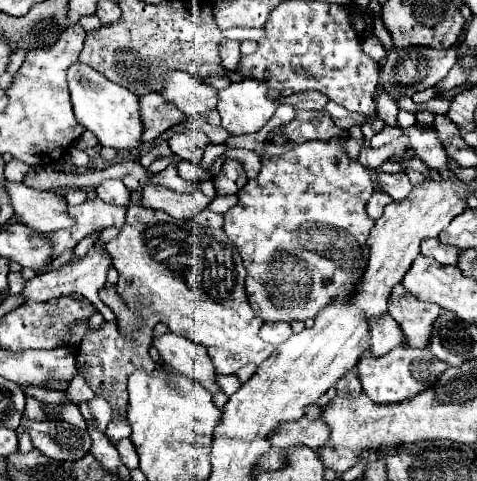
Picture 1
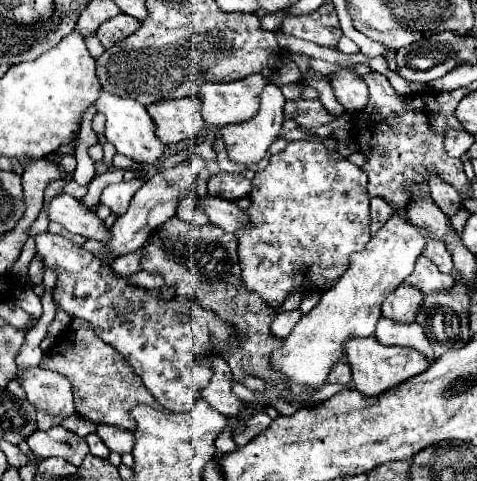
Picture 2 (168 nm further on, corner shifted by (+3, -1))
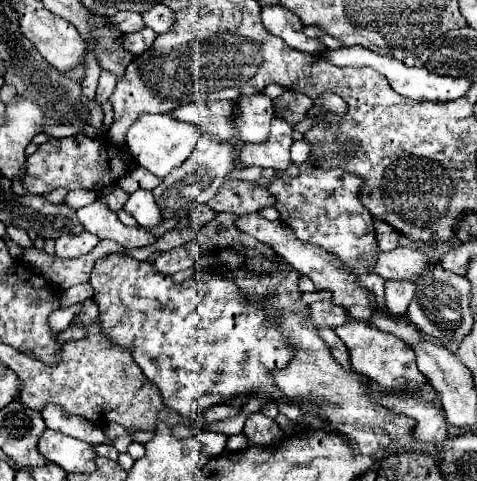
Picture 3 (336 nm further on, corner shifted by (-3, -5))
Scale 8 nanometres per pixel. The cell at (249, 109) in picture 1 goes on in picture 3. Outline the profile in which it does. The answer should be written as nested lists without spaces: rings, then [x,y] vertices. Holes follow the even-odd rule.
[[[273,118],[271,132],[265,142],[245,142],[239,146],[237,156],[243,166],[259,166],[259,168],[271,168],[275,172],[287,170],[291,158],[289,148],[293,144],[293,130],[285,120]]]

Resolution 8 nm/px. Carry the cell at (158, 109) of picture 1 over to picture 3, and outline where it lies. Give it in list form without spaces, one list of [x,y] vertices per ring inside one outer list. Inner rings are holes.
[[[191,102],[171,112],[173,118],[189,122],[201,130],[201,134],[211,134],[215,140],[233,140],[235,128],[231,128],[231,102]]]

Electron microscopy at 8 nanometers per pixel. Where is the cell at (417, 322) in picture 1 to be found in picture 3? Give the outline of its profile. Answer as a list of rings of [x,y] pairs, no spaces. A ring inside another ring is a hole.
[[[393,280],[385,282],[385,304],[391,314],[403,316],[409,308],[413,296],[415,296],[415,284],[393,282]]]

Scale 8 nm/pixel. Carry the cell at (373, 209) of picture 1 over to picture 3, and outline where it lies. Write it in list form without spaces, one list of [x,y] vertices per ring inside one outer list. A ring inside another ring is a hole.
[[[375,218],[375,232],[377,232],[377,242],[379,242],[379,250],[383,252],[391,252],[399,246],[399,232],[393,230],[391,226],[387,226],[383,220]]]

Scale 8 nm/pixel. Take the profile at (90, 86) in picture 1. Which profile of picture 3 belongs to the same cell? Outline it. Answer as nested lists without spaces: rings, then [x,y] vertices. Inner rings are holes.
[[[145,112],[129,126],[125,134],[125,146],[139,166],[147,168],[151,174],[159,178],[165,178],[173,168],[181,166],[191,156],[199,138],[201,138],[201,132],[195,126],[183,124],[175,120],[171,114],[147,114]]]

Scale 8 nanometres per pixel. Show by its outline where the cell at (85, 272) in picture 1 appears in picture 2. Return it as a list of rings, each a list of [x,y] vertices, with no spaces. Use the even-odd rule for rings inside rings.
[[[193,154],[189,156],[187,160],[175,164],[173,168],[167,168],[167,170],[161,170],[157,172],[155,176],[151,176],[143,186],[141,190],[133,196],[131,200],[131,206],[129,210],[117,218],[115,226],[113,226],[113,238],[107,242],[107,248],[115,254],[115,256],[123,256],[127,252],[133,252],[137,250],[139,246],[145,244],[145,240],[149,238],[149,234],[165,224],[165,220],[173,218],[175,216],[175,210],[177,206],[181,204],[183,200],[183,194],[187,196],[187,192],[197,192],[197,178],[201,174],[201,170],[205,168],[205,162],[201,160],[201,156]]]

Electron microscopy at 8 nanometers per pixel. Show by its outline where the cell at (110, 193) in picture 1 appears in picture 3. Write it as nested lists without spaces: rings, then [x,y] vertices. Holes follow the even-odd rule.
[[[137,190],[133,192],[127,202],[123,204],[123,210],[127,214],[131,214],[139,226],[149,228],[149,226],[157,226],[159,222],[163,222],[163,218],[159,216],[159,208],[153,200],[153,194],[147,190]]]

